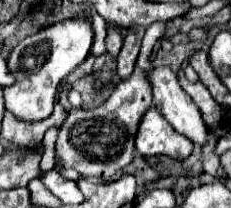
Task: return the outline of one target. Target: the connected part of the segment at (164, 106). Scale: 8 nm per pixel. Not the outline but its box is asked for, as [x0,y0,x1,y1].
[146,66,208,146]

